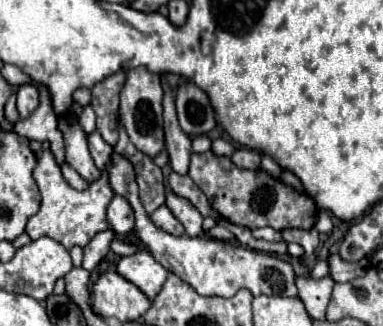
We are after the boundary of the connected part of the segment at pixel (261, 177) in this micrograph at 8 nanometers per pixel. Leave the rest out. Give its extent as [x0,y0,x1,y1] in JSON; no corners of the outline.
[189,151,317,231]

